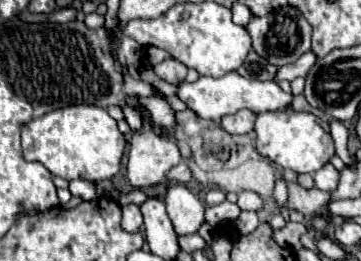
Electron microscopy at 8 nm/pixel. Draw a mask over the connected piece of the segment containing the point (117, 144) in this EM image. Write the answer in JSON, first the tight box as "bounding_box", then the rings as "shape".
{"bounding_box":[21,105,125,183],"shape":[[[69,105],[29,121],[21,131],[21,145],[27,161],[43,163],[57,177],[67,181],[79,177],[99,183],[119,173],[125,137],[105,109],[95,105]]]}

